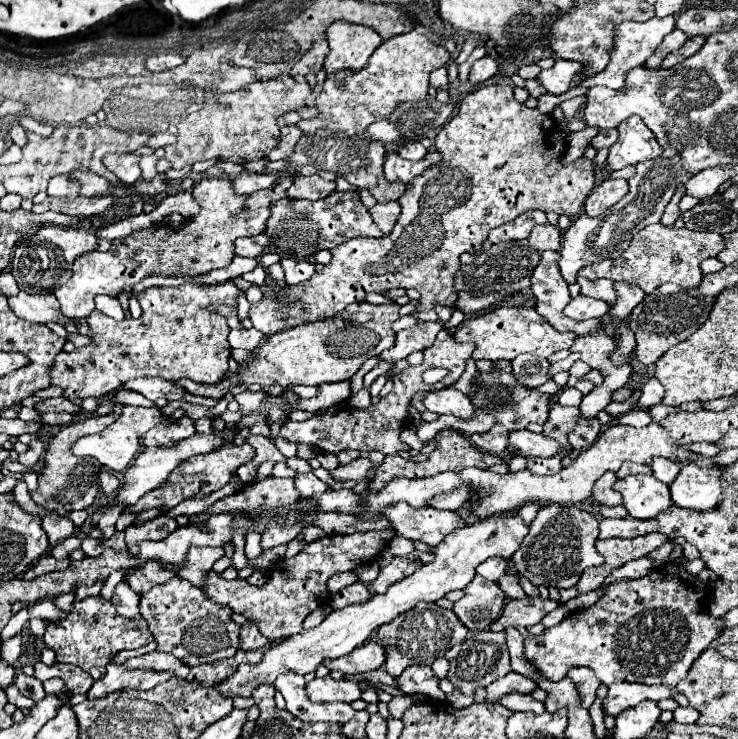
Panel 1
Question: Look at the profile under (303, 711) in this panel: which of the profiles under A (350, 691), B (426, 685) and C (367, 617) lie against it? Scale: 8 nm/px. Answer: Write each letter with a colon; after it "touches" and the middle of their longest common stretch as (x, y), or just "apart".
A: touches (321, 702)
B: apart
C: touches (288, 672)

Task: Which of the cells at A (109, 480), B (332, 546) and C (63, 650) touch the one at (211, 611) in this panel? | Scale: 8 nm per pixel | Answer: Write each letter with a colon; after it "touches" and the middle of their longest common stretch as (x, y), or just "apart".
A: apart
B: touches (216, 603)
C: touches (148, 626)

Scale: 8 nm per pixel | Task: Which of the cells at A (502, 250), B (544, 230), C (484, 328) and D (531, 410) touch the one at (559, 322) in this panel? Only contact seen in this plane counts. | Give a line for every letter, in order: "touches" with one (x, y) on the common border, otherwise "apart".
A: touches (533, 271)
B: touches (549, 249)
C: touches (552, 325)
D: apart

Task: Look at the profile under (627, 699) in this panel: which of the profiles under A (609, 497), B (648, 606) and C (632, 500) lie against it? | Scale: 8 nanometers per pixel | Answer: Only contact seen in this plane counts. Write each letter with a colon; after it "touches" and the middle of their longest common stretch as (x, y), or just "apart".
A: apart
B: touches (639, 682)
C: apart

